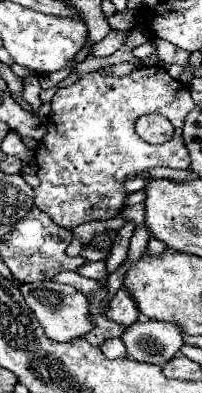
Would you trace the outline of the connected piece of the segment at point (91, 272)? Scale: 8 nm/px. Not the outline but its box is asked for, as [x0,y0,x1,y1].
[77,262,107,280]

